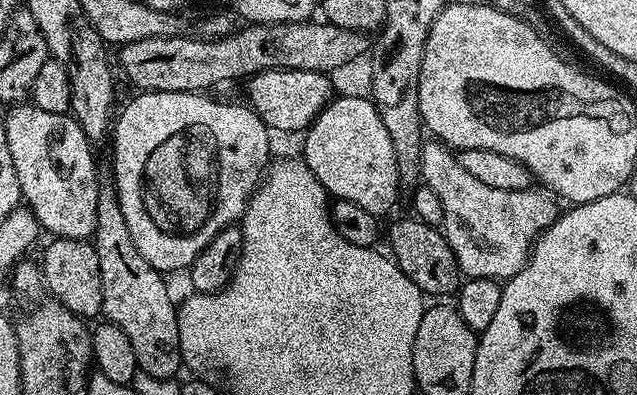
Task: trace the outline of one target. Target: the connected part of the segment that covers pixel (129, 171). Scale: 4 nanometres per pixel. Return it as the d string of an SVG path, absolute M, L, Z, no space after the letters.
M140 91L124 106L120 116L118 113L113 124L113 183L119 192L125 226L129 226L133 246L141 250L141 258L164 274L190 269L197 254L213 242L215 235L242 221L251 195L264 179L272 159L272 133L252 108L243 102L226 104L209 97L198 92Z

